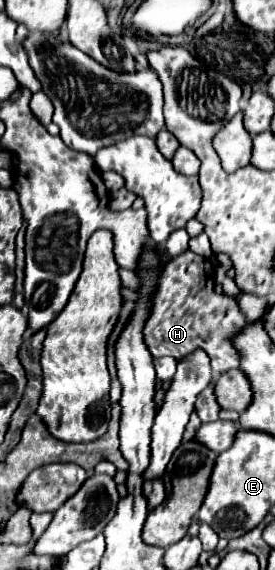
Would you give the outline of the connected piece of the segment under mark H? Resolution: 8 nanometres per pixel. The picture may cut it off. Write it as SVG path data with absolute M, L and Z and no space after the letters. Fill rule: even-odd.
M185 251L169 261L151 297L149 317L143 327L143 341L155 359L171 355L179 361L195 349L203 349L211 359L215 377L241 367L233 337L245 327L245 317L241 315L235 297L215 293L213 275L213 263L193 251Z

